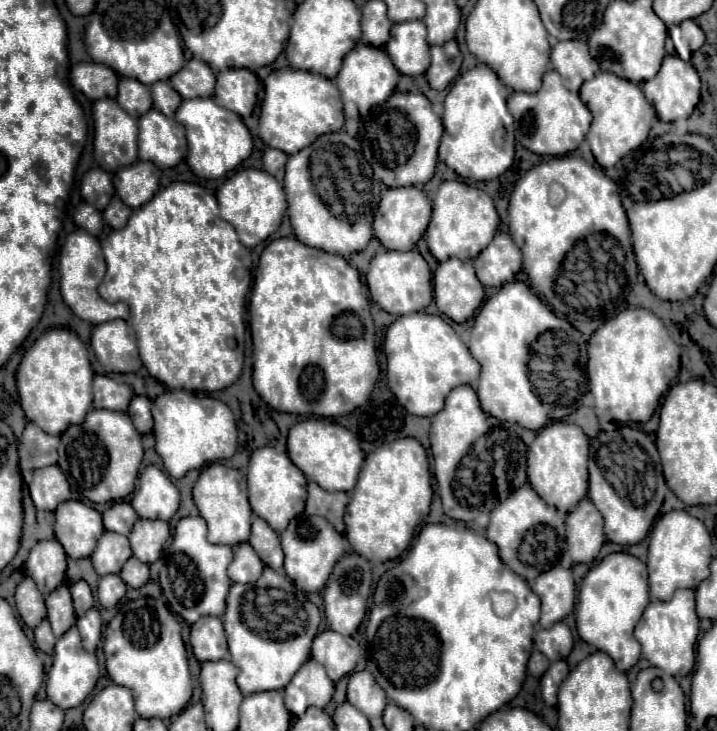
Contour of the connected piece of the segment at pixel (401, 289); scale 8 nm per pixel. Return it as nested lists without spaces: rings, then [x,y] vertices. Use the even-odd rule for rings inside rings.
[[[384,251],[376,255],[366,273],[366,285],[372,301],[392,315],[422,311],[432,301],[432,273],[418,251]]]

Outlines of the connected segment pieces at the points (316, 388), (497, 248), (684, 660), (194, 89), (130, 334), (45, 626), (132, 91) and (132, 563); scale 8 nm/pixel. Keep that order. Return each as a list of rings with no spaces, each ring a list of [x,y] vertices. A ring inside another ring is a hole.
[[[282,237],[272,241],[260,255],[260,263],[256,269],[252,293],[250,293],[250,331],[252,331],[252,341],[254,341],[254,389],[260,393],[260,397],[278,411],[286,413],[300,413],[300,415],[322,415],[322,417],[338,417],[354,411],[360,407],[368,397],[370,391],[378,379],[378,359],[376,359],[376,347],[374,347],[374,321],[370,315],[370,299],[368,299],[368,289],[360,281],[360,273],[354,265],[350,265],[342,255],[326,253],[322,249],[314,249],[308,245],[302,245],[296,237]]]
[[[496,233],[492,243],[472,261],[484,287],[502,287],[522,267],[522,253],[508,233]]]
[[[676,589],[670,601],[652,601],[634,631],[642,645],[642,655],[664,673],[684,677],[694,667],[694,645],[698,637],[698,615],[692,589]]]
[[[190,59],[184,69],[180,69],[174,77],[170,77],[170,85],[184,97],[210,97],[214,93],[214,73],[212,69],[198,61]]]
[[[122,319],[96,325],[92,331],[92,349],[106,371],[134,373],[142,367],[136,349],[136,335]]]
[[[42,619],[38,627],[34,627],[34,643],[36,643],[36,647],[40,651],[52,653],[54,643],[56,643],[56,637],[54,637],[54,633],[50,629],[50,623],[46,619]]]
[[[122,77],[120,83],[118,83],[118,97],[116,97],[116,101],[134,119],[138,119],[140,115],[144,115],[146,111],[152,109],[152,97],[150,97],[148,87],[142,85],[140,81],[126,79],[126,77]]]
[[[130,557],[130,561],[126,561],[126,565],[120,571],[122,581],[126,581],[128,587],[142,587],[148,581],[148,565],[138,561],[136,557]]]

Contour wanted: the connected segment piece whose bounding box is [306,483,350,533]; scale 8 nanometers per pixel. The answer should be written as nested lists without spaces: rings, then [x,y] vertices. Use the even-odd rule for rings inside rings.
[[[308,483],[308,499],[306,499],[306,515],[326,517],[334,525],[338,533],[344,533],[344,509],[348,505],[348,493],[328,493],[316,483]]]

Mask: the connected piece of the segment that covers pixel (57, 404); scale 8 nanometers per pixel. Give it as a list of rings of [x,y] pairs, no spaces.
[[[52,327],[44,331],[24,353],[16,371],[16,385],[24,415],[50,435],[64,433],[70,425],[82,423],[92,407],[92,377],[88,349],[70,329]]]

